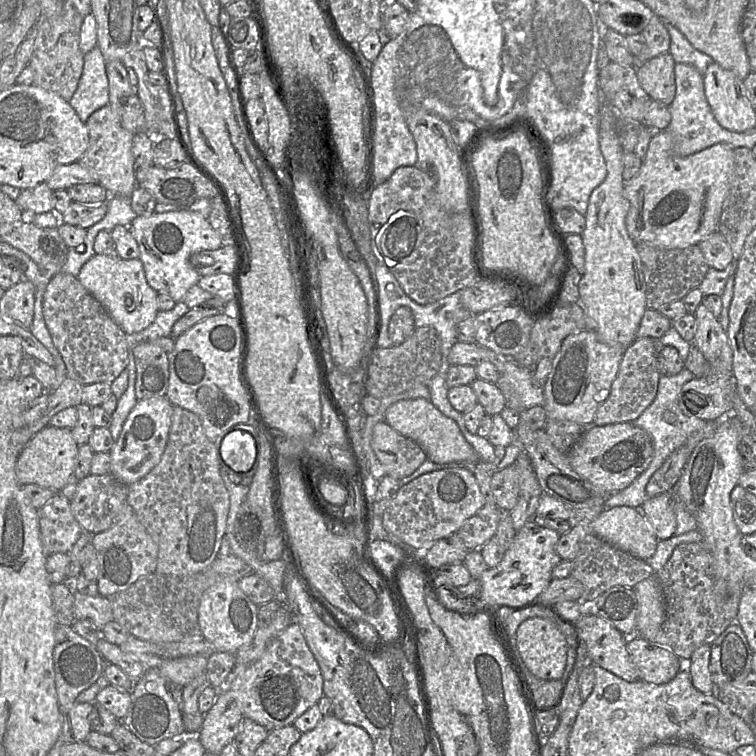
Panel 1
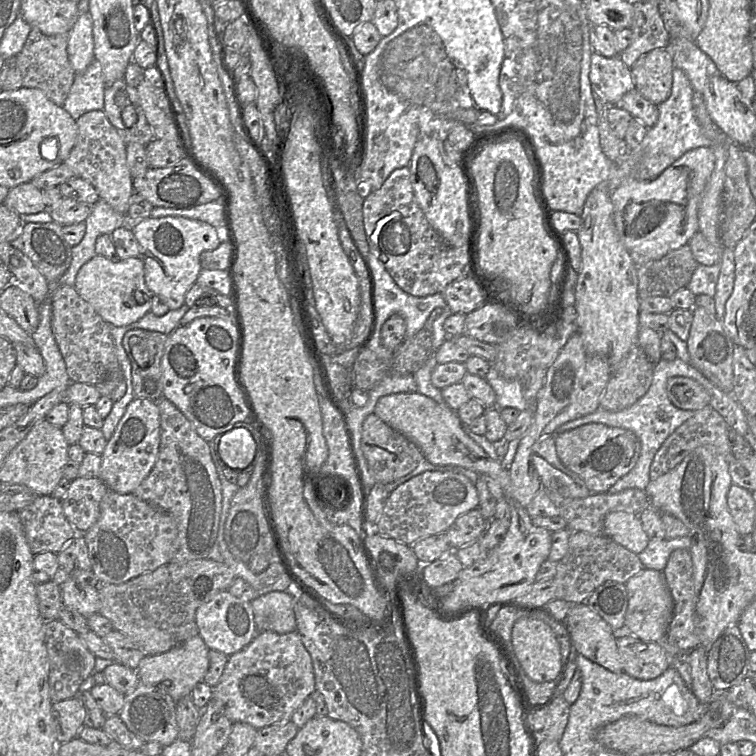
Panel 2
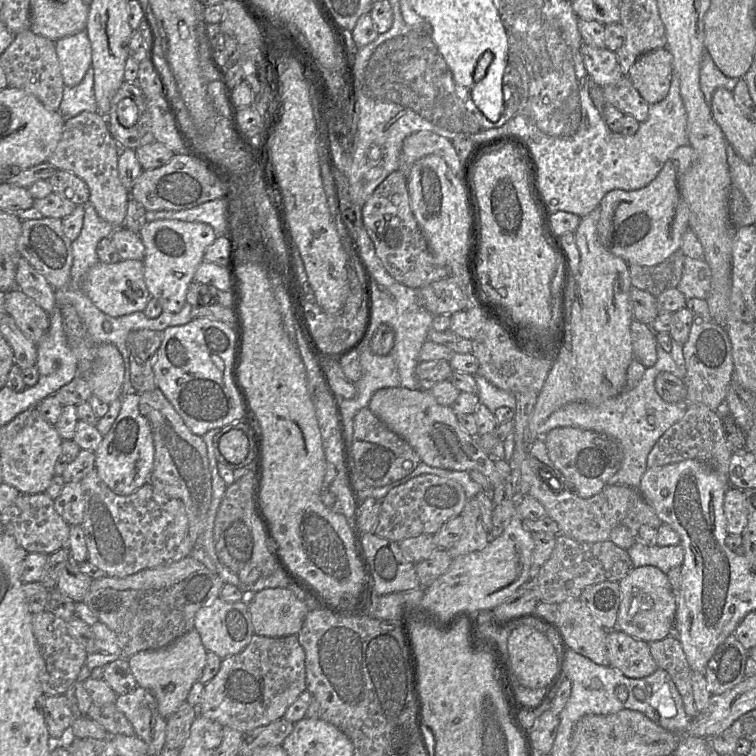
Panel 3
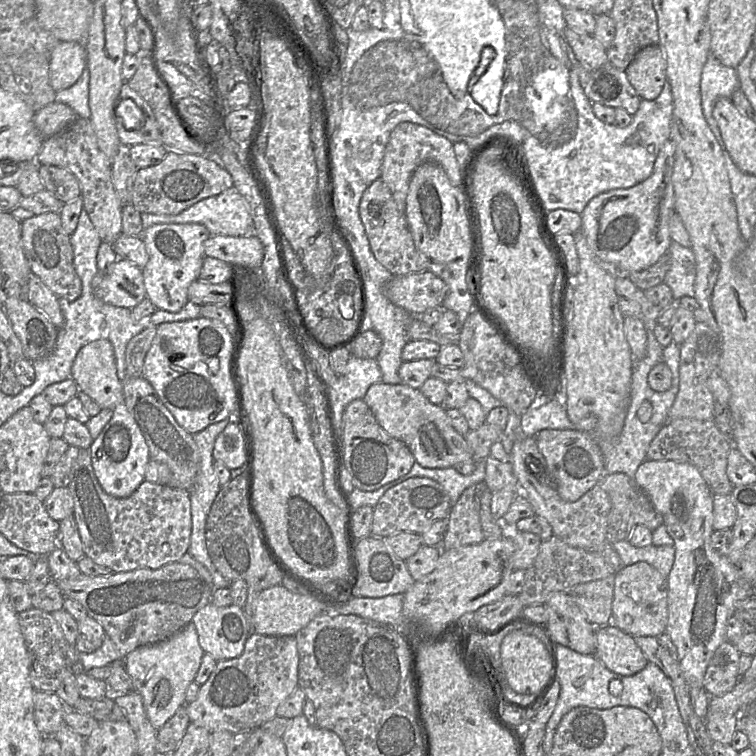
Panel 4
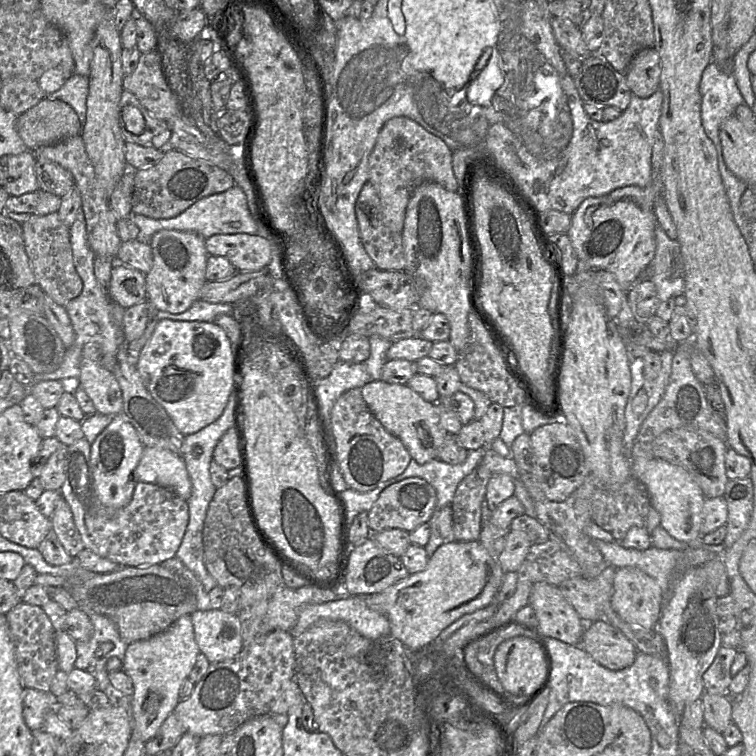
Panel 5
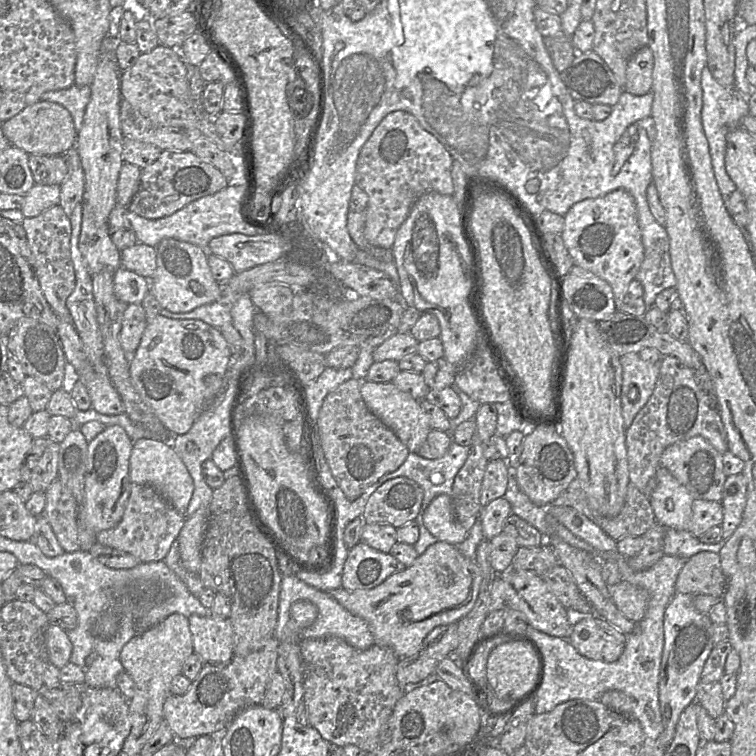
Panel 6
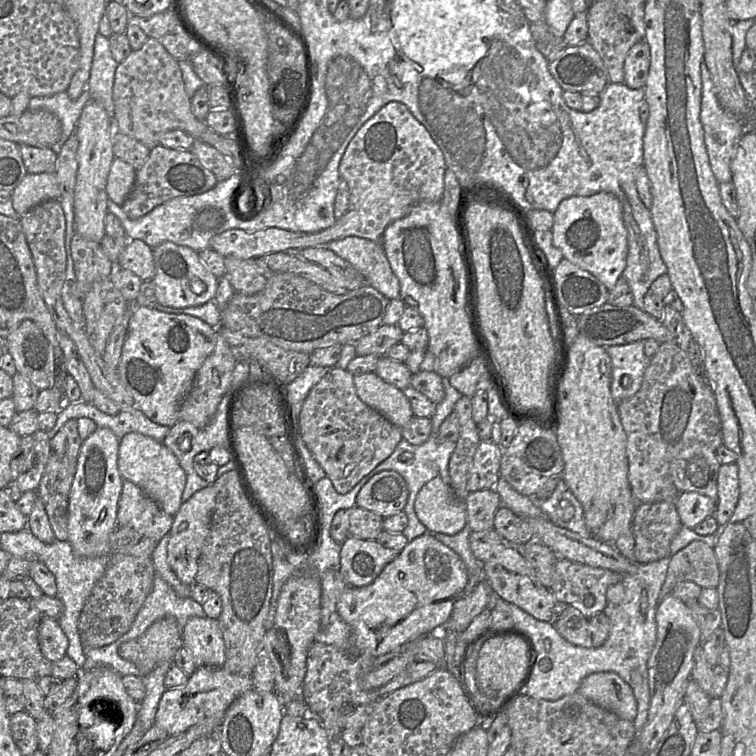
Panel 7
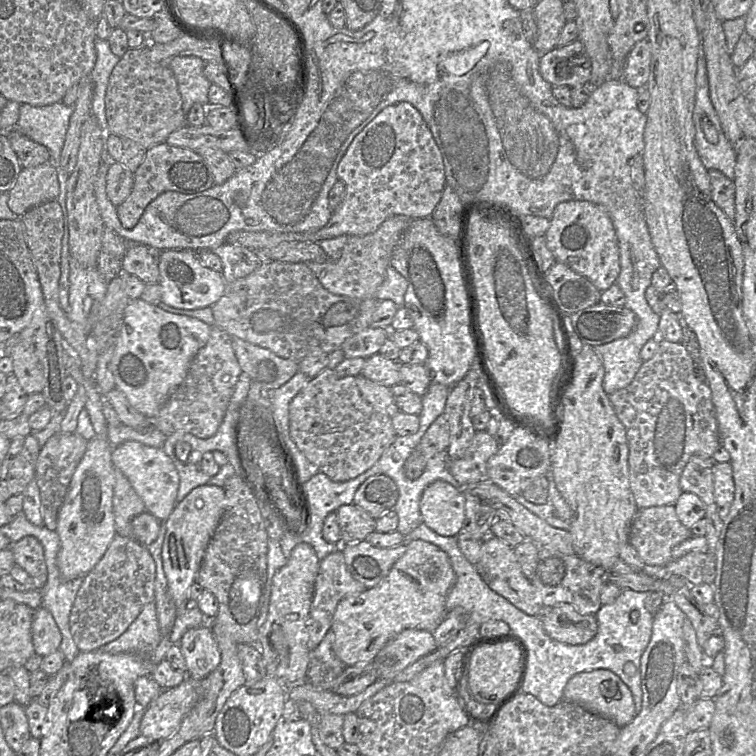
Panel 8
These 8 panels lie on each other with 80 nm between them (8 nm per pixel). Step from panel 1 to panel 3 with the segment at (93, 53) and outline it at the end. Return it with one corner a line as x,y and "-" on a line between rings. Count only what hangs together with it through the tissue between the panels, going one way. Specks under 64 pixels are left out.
87,70
83,80
73,87
65,87
59,112
65,118
72,118
82,112
97,112
97,104
94,95
94,71

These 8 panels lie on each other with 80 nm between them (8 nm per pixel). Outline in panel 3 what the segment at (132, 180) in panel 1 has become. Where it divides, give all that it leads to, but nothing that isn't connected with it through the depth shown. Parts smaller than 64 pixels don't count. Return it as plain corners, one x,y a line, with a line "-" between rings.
82,112
75,117
66,118
60,141
46,161
56,169
71,172
82,179
90,191
88,204
95,208
100,218
116,229
124,225
127,205
131,199
131,192
119,179
120,151
121,148
110,133
106,118
98,113

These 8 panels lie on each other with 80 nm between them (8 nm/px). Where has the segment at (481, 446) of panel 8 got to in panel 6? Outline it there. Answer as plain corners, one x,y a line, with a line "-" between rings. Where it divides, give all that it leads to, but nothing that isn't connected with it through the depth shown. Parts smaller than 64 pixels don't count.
505,459
489,460
482,480
480,503
484,507
491,501
504,496
512,469

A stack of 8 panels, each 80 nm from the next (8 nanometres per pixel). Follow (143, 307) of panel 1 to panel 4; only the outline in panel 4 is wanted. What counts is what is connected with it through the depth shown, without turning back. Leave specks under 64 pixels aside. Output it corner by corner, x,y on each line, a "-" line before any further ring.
118,259
103,273
98,273
92,281
93,292
101,301
121,308
133,309
145,298
142,269
129,260

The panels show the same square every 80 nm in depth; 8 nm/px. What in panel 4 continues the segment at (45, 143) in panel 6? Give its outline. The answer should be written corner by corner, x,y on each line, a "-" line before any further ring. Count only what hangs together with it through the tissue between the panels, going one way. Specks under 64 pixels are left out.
53,102
36,111
33,121
40,135
47,139
65,130
78,118
69,106

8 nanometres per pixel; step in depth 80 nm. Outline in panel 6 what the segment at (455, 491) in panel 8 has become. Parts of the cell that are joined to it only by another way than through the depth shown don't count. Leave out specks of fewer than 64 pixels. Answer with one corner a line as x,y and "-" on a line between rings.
440,494
422,512
427,530
438,540
457,545
467,537
467,530
457,520
450,495

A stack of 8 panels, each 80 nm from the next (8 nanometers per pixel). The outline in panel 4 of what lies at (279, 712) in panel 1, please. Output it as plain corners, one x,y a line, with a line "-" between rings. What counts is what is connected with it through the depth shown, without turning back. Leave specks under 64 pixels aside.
251,632
243,653
234,659
218,661
208,680
200,685
198,696
192,703
185,703
191,723
210,732
226,730
233,734
249,733
276,716
278,706
298,687
299,655
294,636
265,636

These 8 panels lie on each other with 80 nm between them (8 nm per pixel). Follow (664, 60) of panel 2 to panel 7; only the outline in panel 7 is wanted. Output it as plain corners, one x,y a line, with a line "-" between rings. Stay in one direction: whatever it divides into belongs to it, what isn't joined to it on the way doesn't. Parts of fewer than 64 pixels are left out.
645,39
636,42
624,61
624,83
632,89
645,87
650,67
650,47

